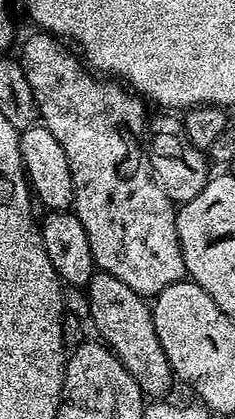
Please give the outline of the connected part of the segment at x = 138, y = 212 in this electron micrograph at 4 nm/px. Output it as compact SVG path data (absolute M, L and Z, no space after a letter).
M39 30L33 33L18 53L18 59L22 70L26 70L30 90L34 90L34 102L43 127L48 128L50 134L62 142L62 150L66 150L66 162L70 162L70 178L74 182L72 208L82 226L86 226L90 254L94 254L99 271L114 274L114 278L126 282L130 290L142 297L155 298L166 286L174 286L174 282L185 279L186 273L176 229L177 205L158 187L147 167L136 168L146 132L145 101L123 83L93 74L83 59L57 37Z

